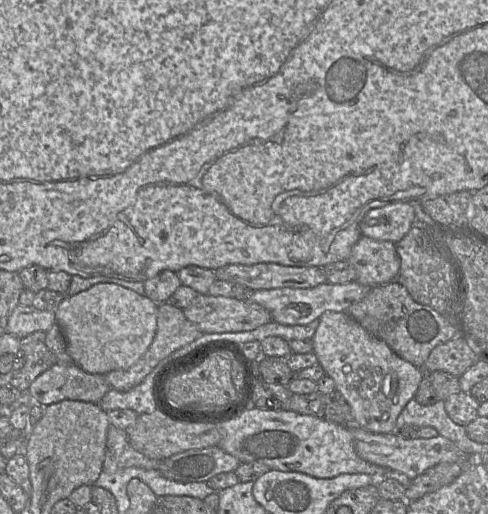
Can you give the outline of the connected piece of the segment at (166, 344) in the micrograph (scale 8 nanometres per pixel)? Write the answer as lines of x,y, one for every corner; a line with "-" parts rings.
170,302
158,304
157,329
149,349
134,365
128,369
110,371
104,374
105,379
111,389
120,392
129,391
140,384
162,360
167,359
173,352
193,342
203,334
193,323
186,319
182,309

